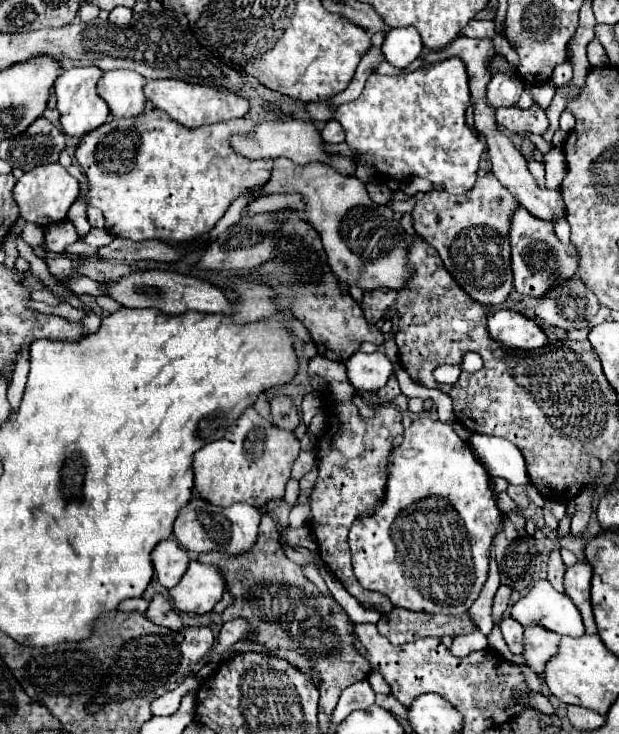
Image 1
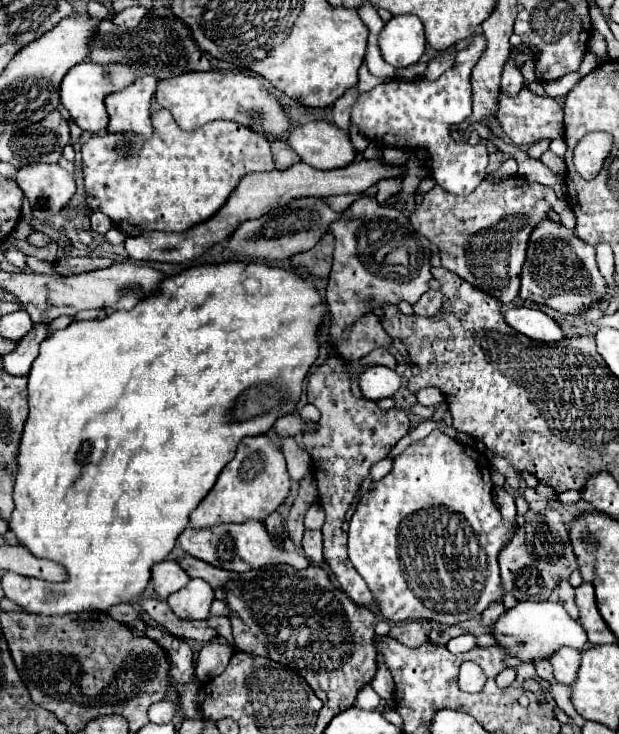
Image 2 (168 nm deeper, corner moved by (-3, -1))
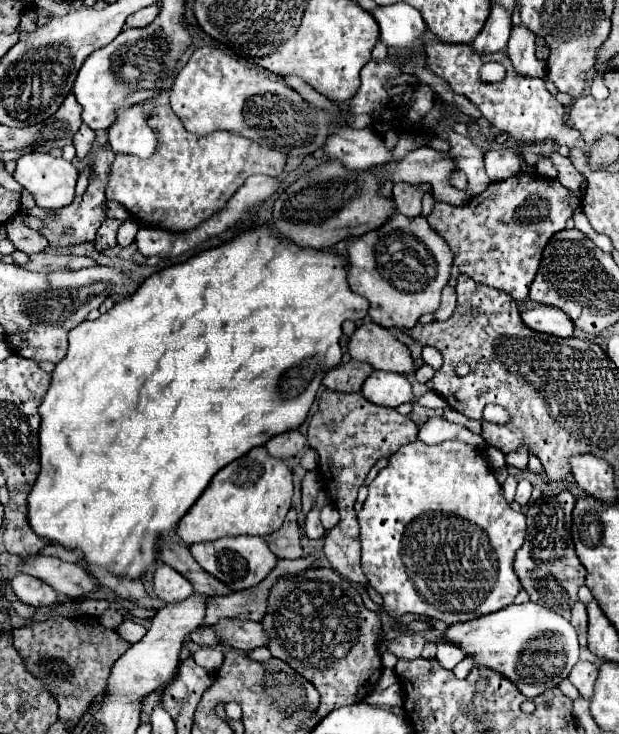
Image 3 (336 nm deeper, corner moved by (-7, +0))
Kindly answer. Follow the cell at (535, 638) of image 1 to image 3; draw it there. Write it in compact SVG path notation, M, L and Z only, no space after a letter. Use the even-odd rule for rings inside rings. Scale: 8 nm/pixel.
M577 661L567 679L577 687L577 691L585 699L589 699L593 695L593 681L597 679L597 665L589 661Z

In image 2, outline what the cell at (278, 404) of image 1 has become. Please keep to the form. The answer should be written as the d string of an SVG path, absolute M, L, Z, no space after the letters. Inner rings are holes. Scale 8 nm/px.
M287 414L287 416L279 418L275 422L275 426L273 426L275 434L281 436L281 438L285 438L285 436L297 436L297 434L303 432L303 428L305 428L305 422L303 422L303 418L299 414Z

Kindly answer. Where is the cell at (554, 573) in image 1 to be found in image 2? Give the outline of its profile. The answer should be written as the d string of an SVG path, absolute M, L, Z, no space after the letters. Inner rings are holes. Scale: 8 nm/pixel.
M561 582L561 584L559 584L559 588L557 588L557 592L559 592L559 602L561 602L561 604L563 604L563 608L567 610L567 614L569 614L569 616L573 616L573 618L577 620L579 616L577 616L575 590L573 590L573 586L571 586L569 582Z

